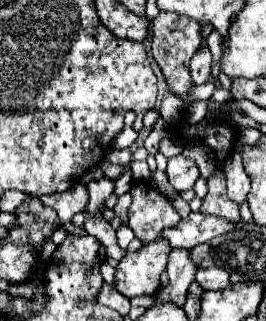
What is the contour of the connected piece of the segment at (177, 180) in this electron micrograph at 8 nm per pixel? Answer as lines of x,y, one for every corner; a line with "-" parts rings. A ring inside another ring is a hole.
174,156
174,158
170,158
170,160
168,160
166,174
168,174
170,184
172,184
178,192
190,190
190,188
194,186
194,182
200,178
200,172
198,172
194,160
184,158
184,156

